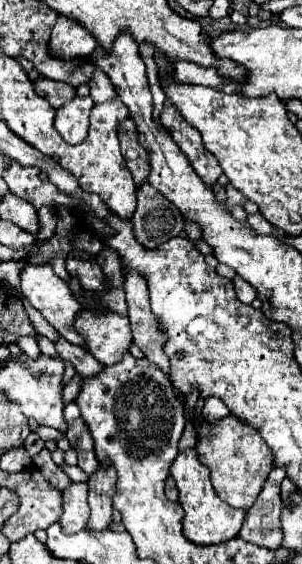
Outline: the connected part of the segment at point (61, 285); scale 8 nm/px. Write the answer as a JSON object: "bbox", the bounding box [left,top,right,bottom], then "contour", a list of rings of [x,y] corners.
{"bbox":[21,262,85,346],"contour":[[[27,262],[25,268],[21,270],[21,290],[23,294],[29,298],[29,302],[43,314],[43,318],[65,338],[69,340],[71,344],[79,344],[79,346],[85,346],[83,344],[83,338],[73,330],[73,320],[75,320],[75,314],[83,308],[81,302],[77,302],[69,290],[69,286],[59,278],[55,276],[53,268],[47,266],[45,262],[43,264],[33,264],[33,262]]]}

